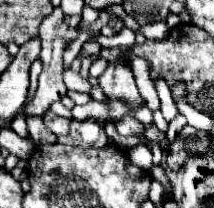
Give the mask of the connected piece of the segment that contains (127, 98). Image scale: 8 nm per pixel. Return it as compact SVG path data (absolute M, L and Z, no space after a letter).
M129 61L109 63L107 69L99 75L99 87L103 89L107 97L109 121L113 123L121 121L123 117L133 115L137 107L145 105L135 85L135 77L133 77Z

